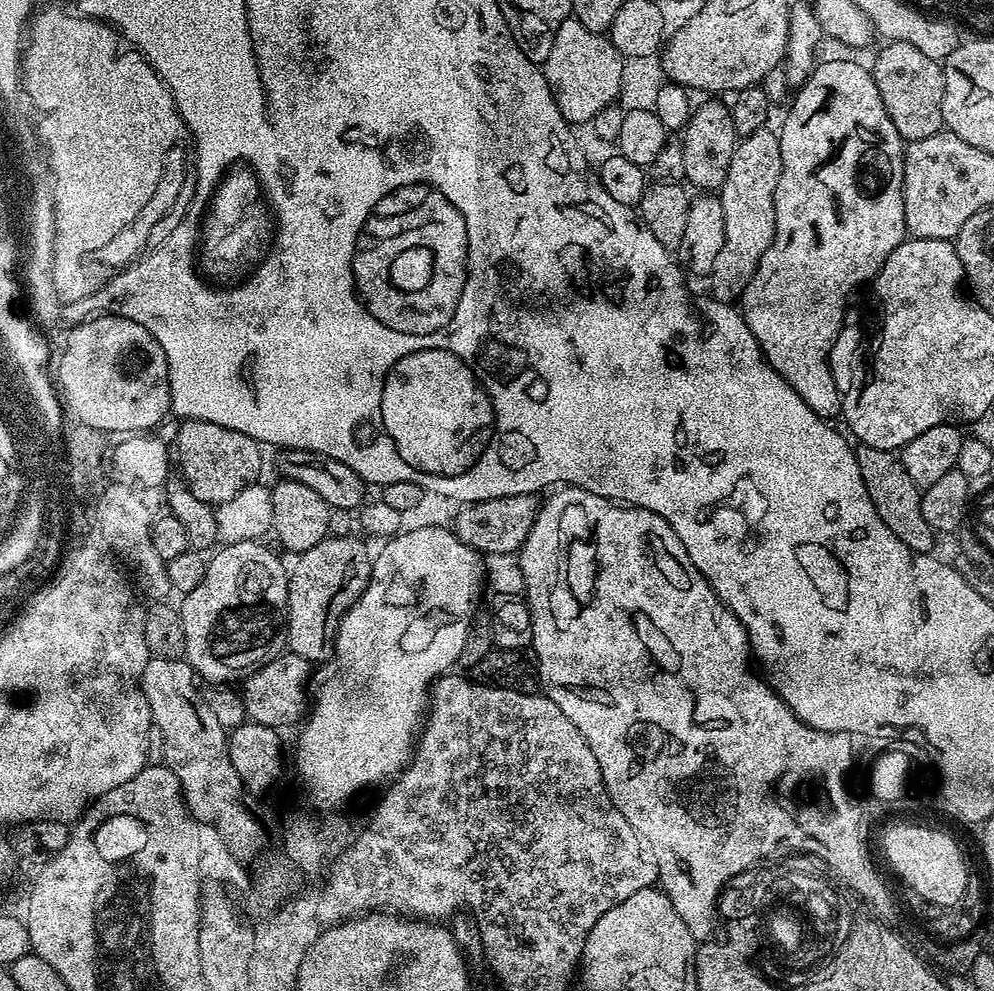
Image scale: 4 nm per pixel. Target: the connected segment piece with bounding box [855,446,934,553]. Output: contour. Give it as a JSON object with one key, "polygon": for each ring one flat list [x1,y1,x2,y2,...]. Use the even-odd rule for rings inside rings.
{"polygon":[[863,446,855,449,858,470,862,470,862,482,866,486,866,494,870,494,870,502,874,502,878,518,886,522,886,526,899,540,906,542,916,552,927,553,934,539,934,533,930,522,922,518,922,502,920,501,922,490,906,474,906,466,902,466,899,455,896,452,887,452,877,448]]}

